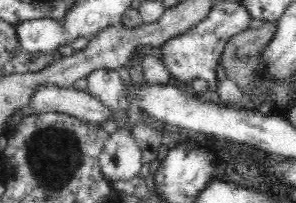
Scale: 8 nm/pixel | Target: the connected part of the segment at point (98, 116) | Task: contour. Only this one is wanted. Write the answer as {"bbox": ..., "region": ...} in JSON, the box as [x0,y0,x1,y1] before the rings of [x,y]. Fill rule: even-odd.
{"bbox":[28,85,113,125],"region":[[[42,85],[35,90],[31,101],[32,107],[28,112],[35,112],[35,114],[68,113],[86,123],[96,125],[113,120],[111,110],[101,103],[98,97],[86,91],[82,85],[71,88]]]}

